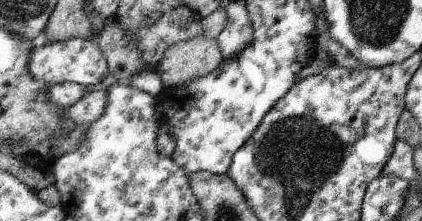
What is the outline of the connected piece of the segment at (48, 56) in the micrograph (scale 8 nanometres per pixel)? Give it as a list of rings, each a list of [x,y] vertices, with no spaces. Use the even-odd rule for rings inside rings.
[[[72,38],[48,44],[42,39],[35,43],[35,46],[31,72],[36,79],[46,82],[48,86],[74,82],[89,88],[95,88],[104,86],[105,81],[110,79],[109,62],[96,41]]]

